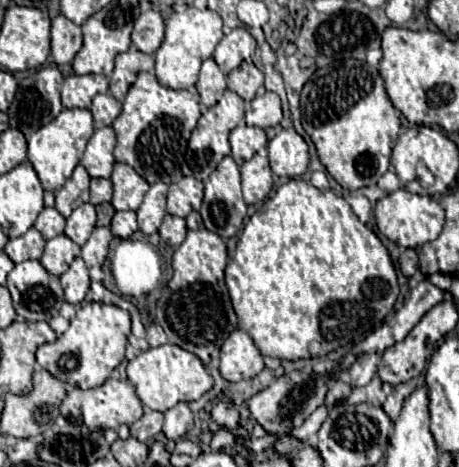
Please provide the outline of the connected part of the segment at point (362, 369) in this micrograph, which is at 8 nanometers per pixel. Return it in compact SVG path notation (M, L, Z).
M377 352L361 354L349 368L350 384L353 384L353 386L365 386L365 384L369 384L371 378L377 374L379 360L381 360L381 356Z

